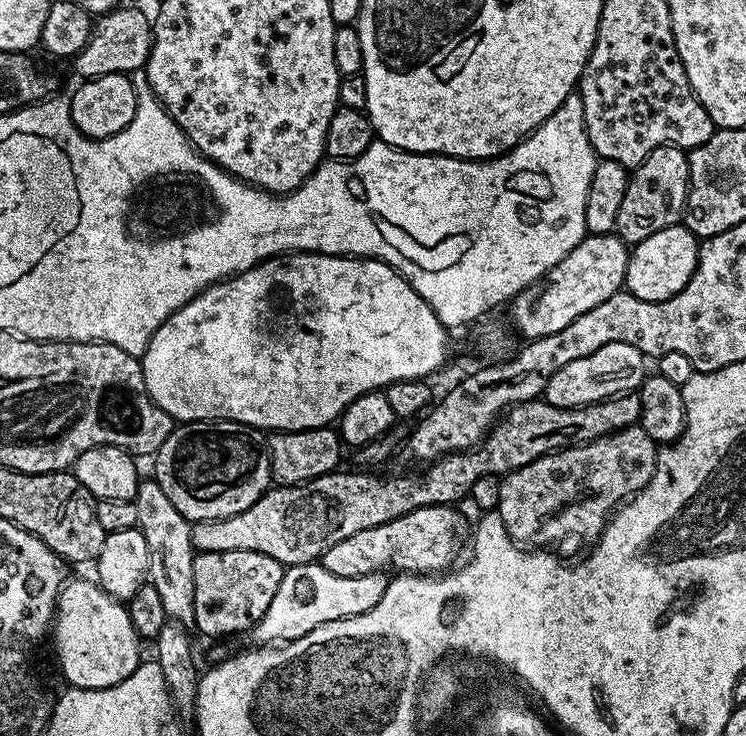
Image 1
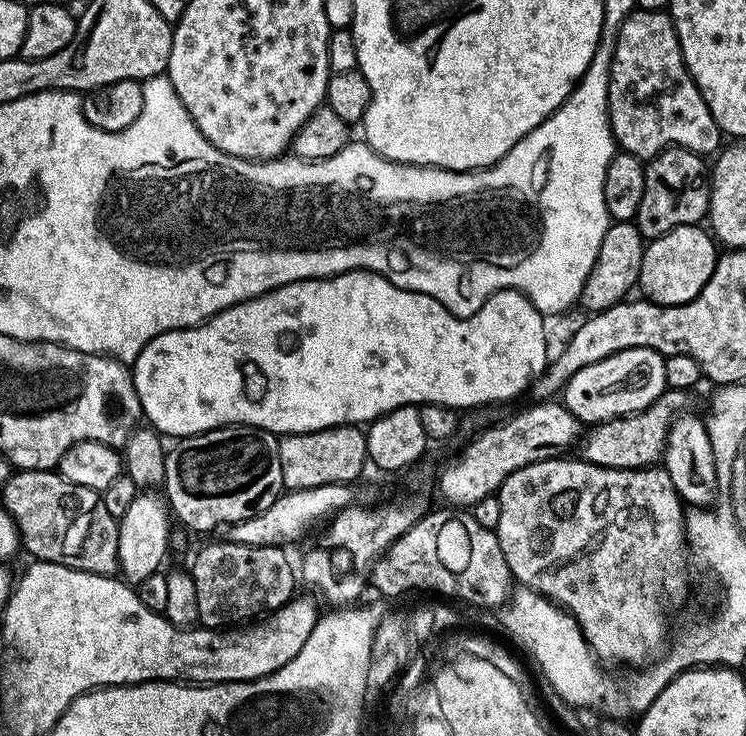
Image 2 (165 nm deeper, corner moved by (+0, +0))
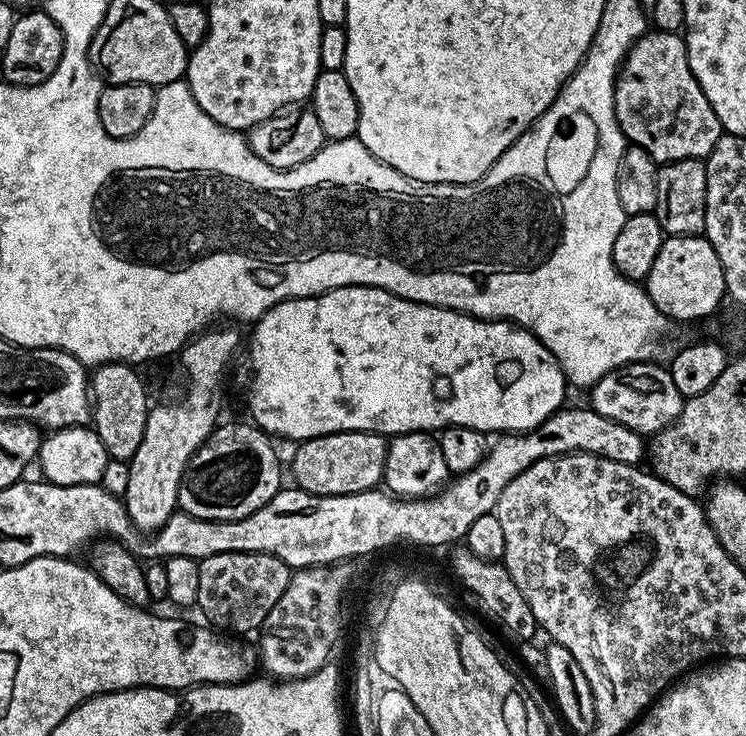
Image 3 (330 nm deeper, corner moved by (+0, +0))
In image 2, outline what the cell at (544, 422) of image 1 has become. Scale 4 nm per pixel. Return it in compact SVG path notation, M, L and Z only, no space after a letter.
M666 390L646 410L629 416L619 416L613 420L603 420L587 429L583 437L584 445L578 452L579 459L607 468L647 468L661 459L664 450L664 438L668 434L668 425L677 414L683 413L690 398L688 392Z

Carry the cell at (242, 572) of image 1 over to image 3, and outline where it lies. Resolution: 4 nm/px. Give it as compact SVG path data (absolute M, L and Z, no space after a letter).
M227 552L226 554L214 554L210 558L200 561L200 569L198 570L198 598L195 602L195 607L200 608L200 612L205 616L207 623L213 629L223 630L228 634L236 634L232 632L252 632L263 625L265 618L270 614L270 610L274 610L274 606L278 602L278 598L282 598L282 594L286 594L286 586L290 582L293 569L289 568L286 562L282 562L276 556L271 556L265 552Z

